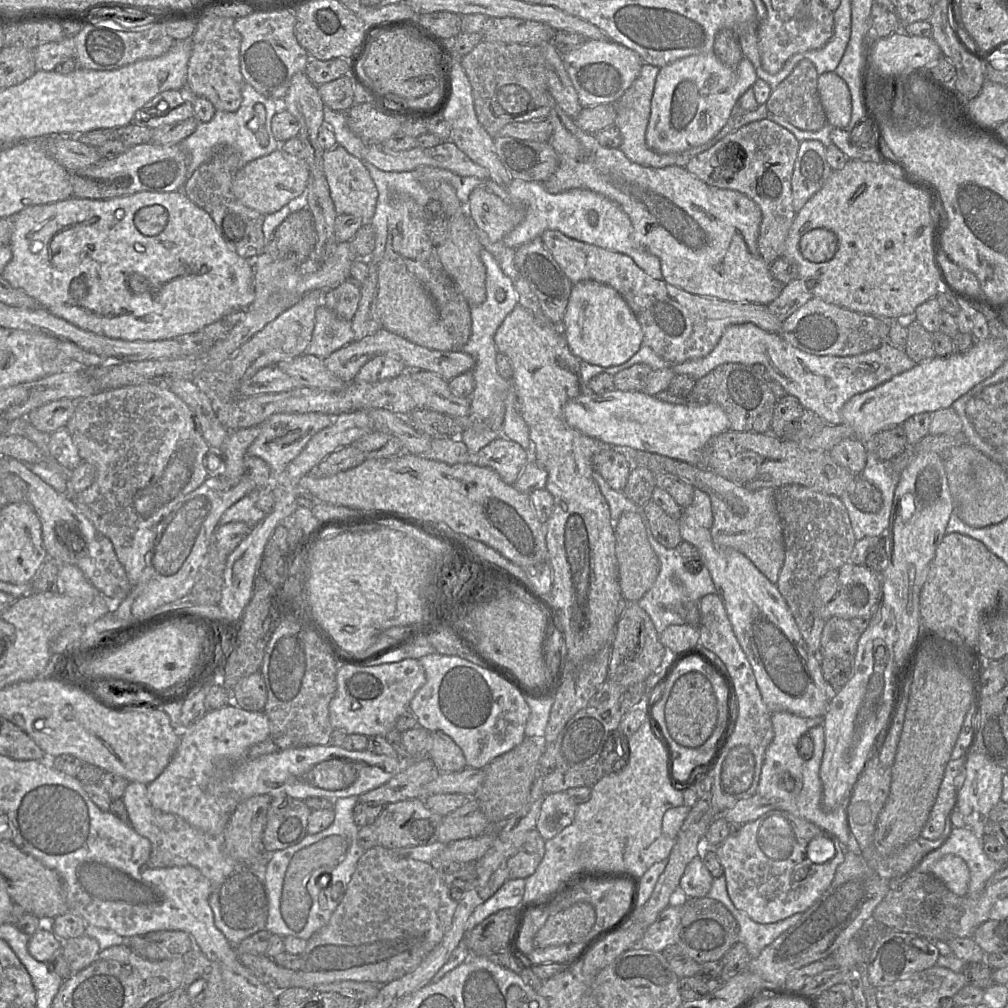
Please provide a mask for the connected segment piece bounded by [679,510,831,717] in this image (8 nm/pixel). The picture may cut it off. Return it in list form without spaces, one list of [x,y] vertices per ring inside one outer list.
[[[683,510],[679,531],[682,541],[698,549],[700,560],[710,572],[716,594],[724,604],[733,632],[753,669],[769,712],[787,711],[802,717],[824,716],[831,692],[822,674],[820,657],[803,640],[776,584],[770,582],[742,553],[716,546],[710,529],[698,526],[693,518],[683,515]]]

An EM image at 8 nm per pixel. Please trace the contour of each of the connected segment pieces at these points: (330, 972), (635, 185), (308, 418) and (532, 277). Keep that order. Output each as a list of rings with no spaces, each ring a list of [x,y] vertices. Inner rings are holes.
[[[377,845],[360,857],[342,901],[329,921],[307,940],[299,968],[278,966],[266,955],[238,952],[238,959],[276,993],[292,987],[314,990],[321,984],[345,980],[387,984],[413,971],[441,942],[452,923],[456,908],[457,902],[450,897],[450,888],[438,868]]]
[[[556,104],[548,119],[553,126],[550,145],[558,157],[556,171],[542,182],[550,194],[586,189],[617,203],[628,215],[636,244],[660,260],[662,279],[690,294],[730,302],[768,305],[782,292],[784,284],[776,280],[758,250],[762,220],[760,207],[744,194],[708,186],[680,166],[644,167],[630,161],[619,148],[604,148],[592,133],[579,129],[572,118]]]
[[[318,412],[273,414],[260,424],[260,434],[248,447],[246,454],[262,458],[268,464],[273,479],[300,454],[316,433],[333,423],[334,417]]]
[[[540,237],[516,248],[514,262],[518,271],[535,294],[545,319],[562,329],[562,322],[573,283],[564,274],[551,253],[545,248]]]

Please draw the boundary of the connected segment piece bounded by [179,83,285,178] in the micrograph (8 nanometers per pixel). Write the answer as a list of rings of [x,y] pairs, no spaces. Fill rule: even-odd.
[[[245,83],[242,88],[242,102],[239,109],[235,112],[223,112],[216,110],[214,117],[209,122],[198,122],[196,129],[179,145],[187,157],[187,178],[202,164],[210,160],[214,153],[221,147],[232,147],[237,150],[241,157],[241,166],[247,165],[249,162],[266,156],[276,150],[282,149],[282,143],[278,142],[274,137],[271,120],[275,114],[285,110],[283,101],[275,101],[268,99],[258,93],[252,86]],[[261,104],[265,108],[265,130],[269,141],[266,146],[262,146],[256,136],[256,132],[260,132],[260,125],[255,106]]]

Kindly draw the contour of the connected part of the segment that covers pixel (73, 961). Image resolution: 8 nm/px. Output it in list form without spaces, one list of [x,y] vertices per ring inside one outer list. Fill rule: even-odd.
[[[87,933],[80,937],[64,940],[62,948],[72,974],[88,967],[102,951],[96,937]]]

